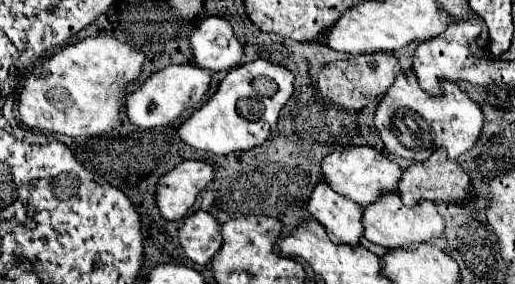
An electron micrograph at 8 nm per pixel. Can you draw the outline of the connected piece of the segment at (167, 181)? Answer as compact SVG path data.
M183 160L161 176L155 186L155 202L165 220L183 218L193 206L199 190L203 190L215 172L201 160Z

